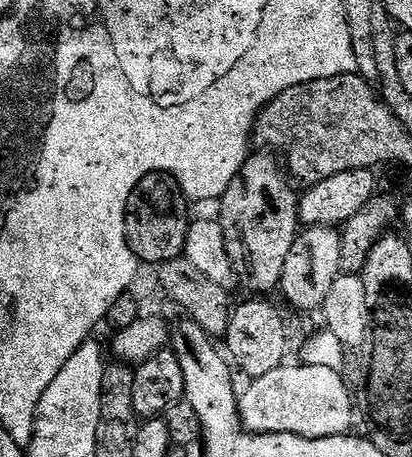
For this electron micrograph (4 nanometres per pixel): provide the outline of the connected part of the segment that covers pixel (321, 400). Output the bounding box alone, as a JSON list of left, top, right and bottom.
[238,365,351,439]

